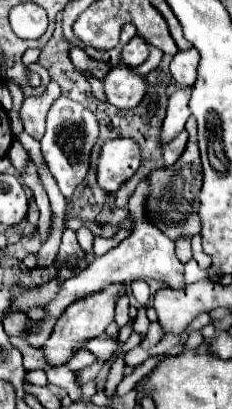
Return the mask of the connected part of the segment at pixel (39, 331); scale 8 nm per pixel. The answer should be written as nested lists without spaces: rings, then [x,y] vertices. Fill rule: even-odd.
[[[146,180],[140,182],[138,190],[134,192],[134,196],[130,200],[130,212],[128,212],[128,216],[132,216],[136,220],[136,226],[132,228],[130,238],[124,240],[120,246],[112,248],[108,254],[98,256],[86,270],[78,272],[76,276],[72,276],[70,280],[66,280],[60,286],[58,296],[44,306],[44,312],[48,316],[44,316],[40,320],[34,320],[34,324],[30,326],[30,332],[28,332],[28,338],[26,338],[28,346],[42,348],[44,342],[54,332],[56,320],[64,314],[64,310],[70,304],[74,304],[76,300],[88,298],[92,294],[98,294],[98,292],[102,292],[110,284],[116,284],[116,282],[132,282],[132,280],[146,280],[146,282],[148,280],[156,280],[156,282],[160,282],[160,284],[164,284],[168,288],[174,288],[174,290],[186,288],[186,282],[184,282],[184,266],[176,258],[174,242],[168,240],[158,228],[152,228],[152,224],[146,224],[146,220],[144,220],[144,198],[142,198],[144,192],[148,192],[148,182]]]

